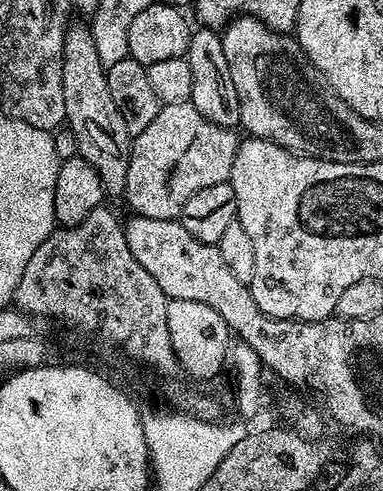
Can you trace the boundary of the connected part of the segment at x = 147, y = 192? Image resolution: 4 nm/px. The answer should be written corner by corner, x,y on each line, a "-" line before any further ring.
189,101
162,105
156,119
133,138
124,201
139,217
169,221
181,218
184,203
196,191
229,182
240,140
234,132
233,128
204,119

